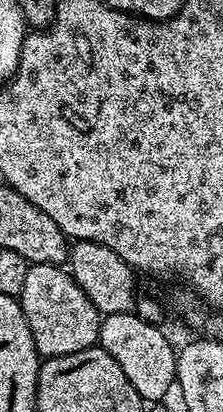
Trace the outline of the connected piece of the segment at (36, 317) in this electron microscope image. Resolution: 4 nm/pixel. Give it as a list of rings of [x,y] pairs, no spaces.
[[[46,262],[31,265],[28,277],[24,279],[24,292],[20,301],[24,316],[28,320],[28,328],[32,332],[32,340],[43,359],[68,356],[72,352],[84,352],[84,348],[98,342],[103,315],[99,314],[96,304],[92,304],[92,300],[88,300],[88,296],[84,296],[80,284],[76,284],[69,269],[63,268],[61,265],[50,266]]]

